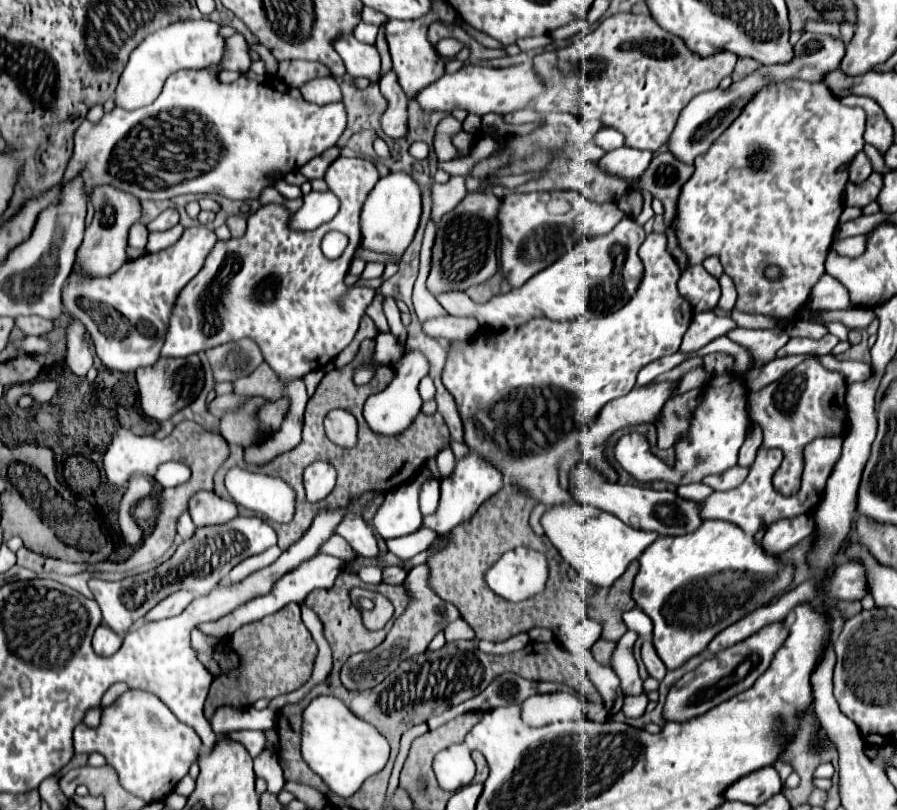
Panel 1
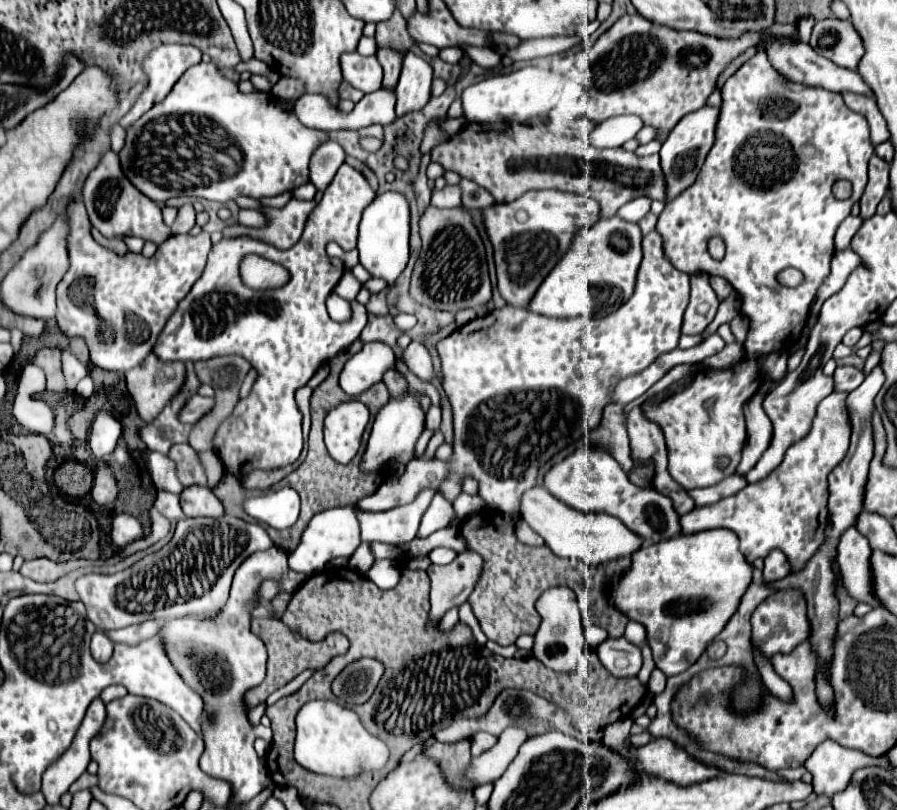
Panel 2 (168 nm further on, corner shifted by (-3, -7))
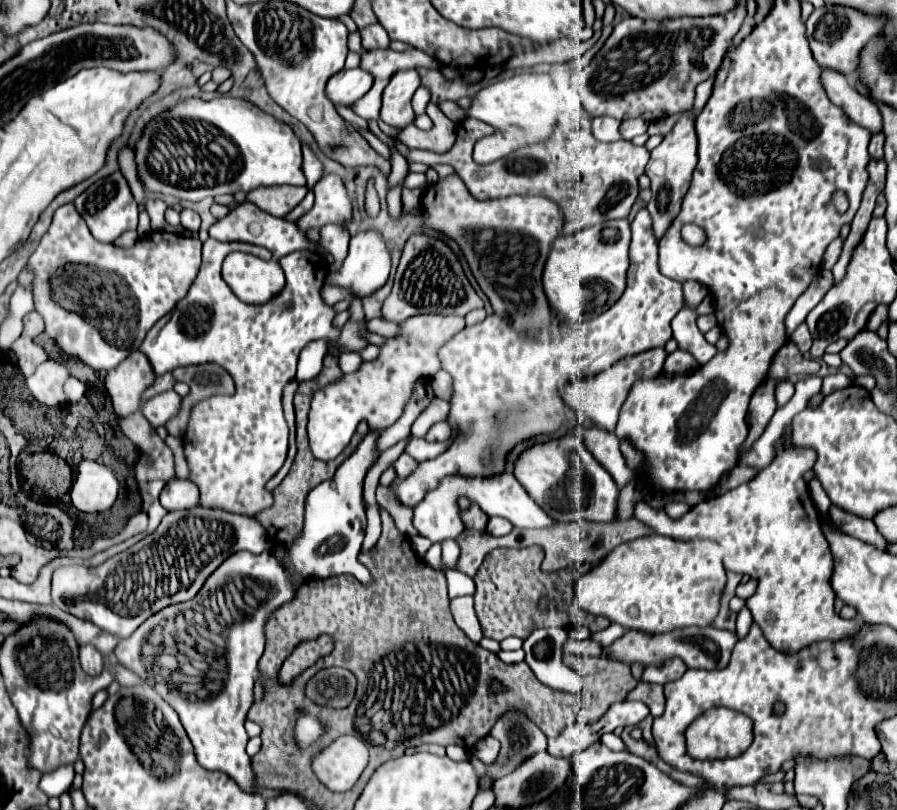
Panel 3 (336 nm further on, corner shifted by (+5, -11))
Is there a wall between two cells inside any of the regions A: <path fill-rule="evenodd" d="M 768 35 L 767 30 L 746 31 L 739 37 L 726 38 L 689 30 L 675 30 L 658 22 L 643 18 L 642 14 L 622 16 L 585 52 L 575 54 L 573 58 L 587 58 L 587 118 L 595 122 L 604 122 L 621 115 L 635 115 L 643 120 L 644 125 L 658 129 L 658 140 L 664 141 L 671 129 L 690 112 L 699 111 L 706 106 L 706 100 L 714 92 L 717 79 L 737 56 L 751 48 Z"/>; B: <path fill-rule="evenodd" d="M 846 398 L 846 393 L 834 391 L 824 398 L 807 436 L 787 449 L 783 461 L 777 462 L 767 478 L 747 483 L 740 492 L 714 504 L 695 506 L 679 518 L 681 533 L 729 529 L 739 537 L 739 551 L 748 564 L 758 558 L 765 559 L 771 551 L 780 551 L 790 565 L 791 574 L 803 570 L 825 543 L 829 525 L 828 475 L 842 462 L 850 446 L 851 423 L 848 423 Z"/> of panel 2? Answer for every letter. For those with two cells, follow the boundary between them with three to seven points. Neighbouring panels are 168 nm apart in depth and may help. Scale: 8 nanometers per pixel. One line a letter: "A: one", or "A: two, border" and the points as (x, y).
A: one
B: one

